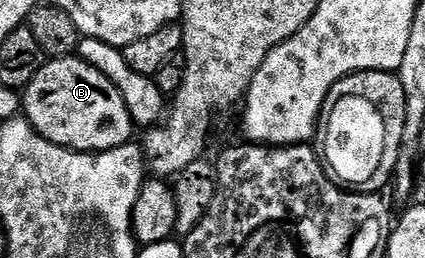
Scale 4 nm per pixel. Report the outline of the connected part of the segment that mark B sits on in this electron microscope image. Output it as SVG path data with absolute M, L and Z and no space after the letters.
M78 56L47 60L24 89L22 111L40 136L78 152L102 152L129 142L134 122L110 79Z

